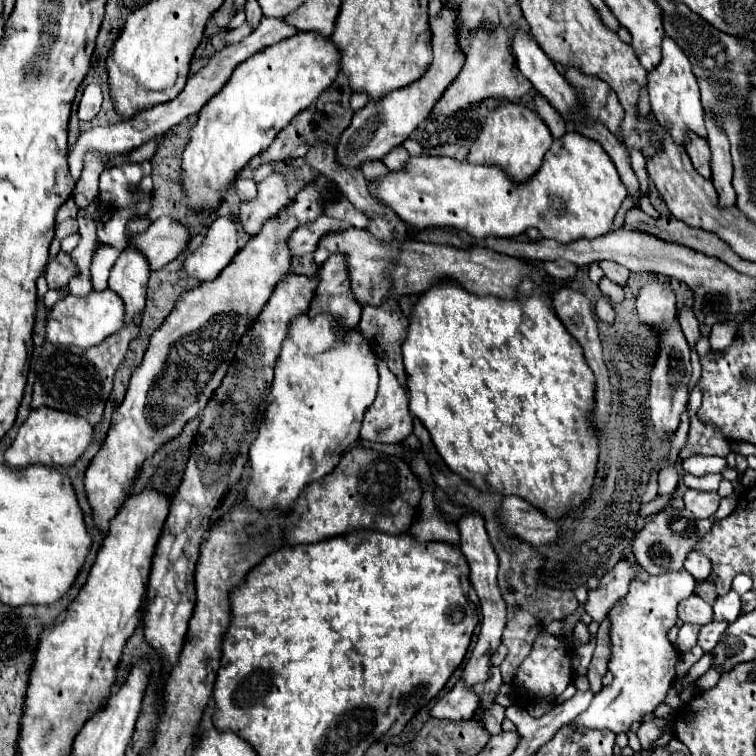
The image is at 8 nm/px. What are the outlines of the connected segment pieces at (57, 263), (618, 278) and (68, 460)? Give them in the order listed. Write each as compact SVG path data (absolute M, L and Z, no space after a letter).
M60 252L54 260L48 262L46 266L46 280L48 280L48 288L56 290L60 286L66 286L68 280L74 276L76 266L68 260L68 254Z
M610 260L600 262L600 268L604 270L604 276L606 276L606 278L610 278L612 282L616 282L616 284L620 284L620 286L624 286L624 284L626 284L628 274L630 274L630 270L628 270L628 268L622 268L620 264L610 262Z
M38 408L38 410L32 410L26 422L20 426L16 440L6 450L4 458L14 468L26 468L32 464L42 464L48 468L72 466L90 446L92 434L94 434L94 428L82 416L52 410L52 408Z

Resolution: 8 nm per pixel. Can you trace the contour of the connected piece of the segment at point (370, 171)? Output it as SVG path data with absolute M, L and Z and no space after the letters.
M374 160L374 162L368 162L368 164L364 164L364 168L362 168L362 174L368 178L368 182L376 182L378 178L382 178L382 176L386 176L390 170L384 166L384 162L380 162L380 160Z

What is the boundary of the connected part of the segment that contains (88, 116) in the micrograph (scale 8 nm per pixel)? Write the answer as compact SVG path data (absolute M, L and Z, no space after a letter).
M88 84L82 94L82 102L78 108L78 118L80 120L94 120L96 114L100 112L102 104L102 90L98 84Z

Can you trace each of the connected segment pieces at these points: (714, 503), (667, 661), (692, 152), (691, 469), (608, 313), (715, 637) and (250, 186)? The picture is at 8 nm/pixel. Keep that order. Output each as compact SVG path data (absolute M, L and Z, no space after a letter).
M688 490L684 494L684 504L696 518L710 518L720 506L720 496L718 492Z
M679 570L665 572L658 576L644 574L632 582L632 590L624 600L616 602L610 610L612 620L612 660L608 670L614 676L612 686L602 688L588 710L576 716L570 726L612 730L616 734L626 732L632 722L642 720L646 714L652 714L658 704L664 702L664 696L674 682L678 650L668 642L666 634L676 622L676 606L680 600L688 598L694 592L696 580L686 572Z
M688 132L686 152L688 152L696 172L702 174L704 178L710 178L710 150L708 150L706 140L694 132Z
M696 454L690 456L682 462L682 468L692 474L692 476L706 476L706 474L722 474L724 468L728 466L726 458L720 456L704 456L704 454Z
M602 296L602 298L596 302L594 310L596 310L596 318L598 318L598 320L602 320L602 322L608 322L608 324L612 324L612 322L614 322L614 310L612 310L610 298Z
M708 622L708 624L704 624L702 628L700 628L700 636L698 636L698 644L702 646L702 650L704 652L712 652L714 650L714 646L720 642L720 638L722 638L722 634L726 632L726 628L730 626L730 622Z
M236 178L234 188L236 188L240 200L254 200L254 198L258 196L258 188L256 188L256 182L254 182L254 180L242 180L242 178Z

